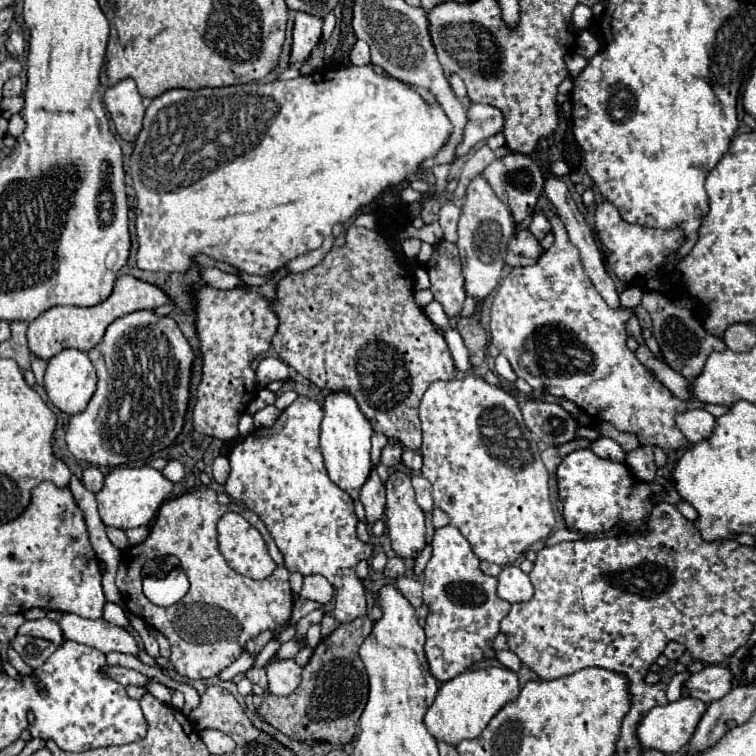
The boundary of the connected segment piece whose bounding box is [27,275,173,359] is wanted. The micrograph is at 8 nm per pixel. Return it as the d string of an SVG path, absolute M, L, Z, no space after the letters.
M119 275L115 281L115 287L113 287L113 293L105 301L101 301L93 307L61 307L61 305L57 305L57 307L43 311L35 321L29 323L29 331L27 331L29 349L33 355L37 355L41 359L51 359L53 355L57 355L59 351L63 351L67 347L89 351L103 339L105 329L117 317L127 315L131 311L157 309L161 305L171 305L171 303L173 303L171 297L161 287L135 279L133 275Z

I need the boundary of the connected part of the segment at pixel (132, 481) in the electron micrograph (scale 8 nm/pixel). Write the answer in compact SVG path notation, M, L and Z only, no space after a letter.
M146 464L137 469L131 469L129 466L115 467L105 477L105 487L95 497L99 503L99 515L107 527L131 529L139 525L149 525L149 521L155 517L157 509L171 491L173 491L173 483L161 471Z

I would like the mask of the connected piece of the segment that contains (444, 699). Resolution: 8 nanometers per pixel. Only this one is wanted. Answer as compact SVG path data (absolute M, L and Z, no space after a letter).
M489 667L489 669L471 669L455 679L441 683L439 693L425 713L425 727L427 731L443 743L459 745L465 739L475 739L487 727L491 717L515 695L519 695L521 687L517 675L505 667Z

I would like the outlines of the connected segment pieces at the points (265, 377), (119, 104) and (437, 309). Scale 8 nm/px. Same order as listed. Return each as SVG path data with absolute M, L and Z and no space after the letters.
M265 357L259 361L255 369L255 381L259 387L267 387L271 381L285 381L289 377L287 365L281 359L275 357Z
M129 77L121 79L117 85L105 91L103 101L107 111L111 113L117 133L125 141L135 141L135 135L139 135L139 127L143 125L143 111L145 111L135 81Z
M437 301L429 303L429 305L425 307L425 313L427 313L427 317L429 317L433 323L437 323L437 325L441 325L441 327L447 327L449 317L445 315L445 311L443 311L441 303L437 303Z

